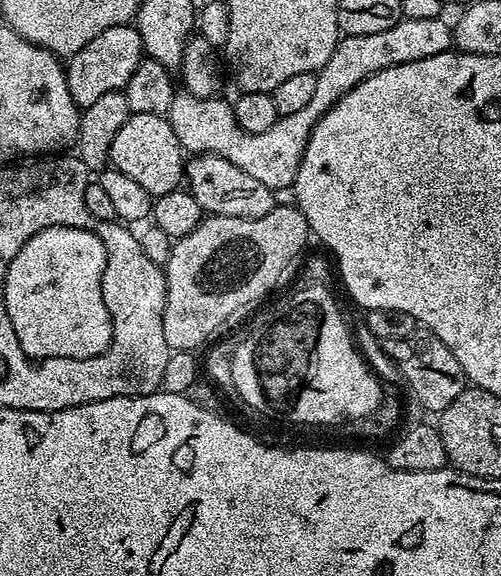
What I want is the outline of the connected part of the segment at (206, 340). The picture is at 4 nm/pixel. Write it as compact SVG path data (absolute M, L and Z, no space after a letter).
M280 203L262 218L208 215L192 232L172 243L169 262L165 266L167 297L163 319L165 342L169 342L172 350L195 352L235 330L270 292L277 291L290 276L292 279L296 275L301 257L308 251L309 229L305 214L301 214L299 207L288 204Z

